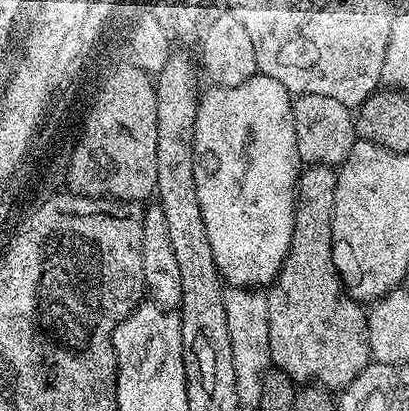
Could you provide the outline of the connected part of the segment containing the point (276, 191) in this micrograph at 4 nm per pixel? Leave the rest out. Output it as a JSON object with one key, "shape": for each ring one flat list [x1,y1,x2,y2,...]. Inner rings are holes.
{"shape":[[263,75,246,79,246,83,238,83,238,87,226,87,225,89,212,87,209,90,205,97,203,94,199,98,196,106,196,122,194,123,194,183,198,187,198,203,202,207,202,223,206,223,210,251,214,251,214,263,218,267,221,278,232,287,259,290,261,287,271,285,273,279,280,274,280,268,288,254,290,239,294,235,298,182,302,172,302,162,298,155,298,143,294,131,294,115,292,114,294,97,286,87,282,87,282,83,278,83,278,79,270,79]]}

